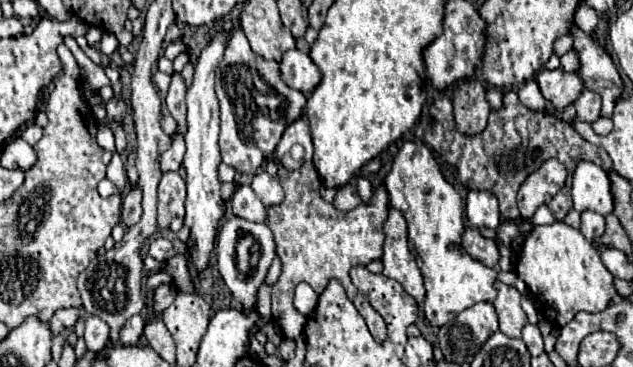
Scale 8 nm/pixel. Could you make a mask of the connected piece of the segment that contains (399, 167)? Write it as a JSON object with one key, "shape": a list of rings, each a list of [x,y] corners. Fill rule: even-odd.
{"shape":[[[404,142],[392,162],[390,172],[384,178],[384,186],[388,190],[390,206],[400,210],[408,222],[408,238],[418,258],[426,286],[426,320],[432,326],[444,326],[456,318],[456,314],[478,302],[494,302],[498,294],[494,288],[498,272],[474,260],[462,248],[462,198],[454,186],[444,180],[430,148],[424,142]]]}

